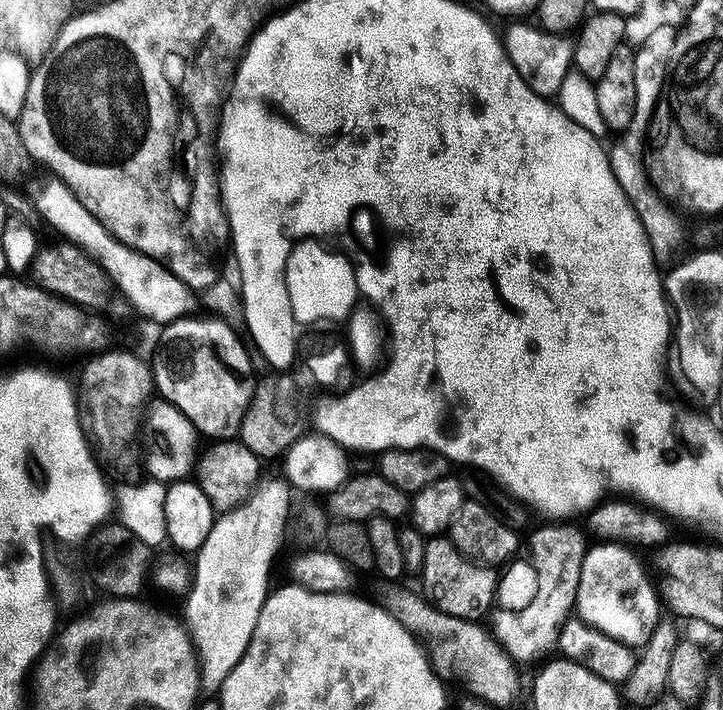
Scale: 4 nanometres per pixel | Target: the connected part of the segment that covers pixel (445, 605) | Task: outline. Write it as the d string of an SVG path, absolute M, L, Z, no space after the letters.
M451 539L428 540L426 558L422 558L422 570L418 573L418 580L424 599L438 610L454 614L454 618L480 622L491 613L496 598L497 573L489 565L469 560L455 548Z

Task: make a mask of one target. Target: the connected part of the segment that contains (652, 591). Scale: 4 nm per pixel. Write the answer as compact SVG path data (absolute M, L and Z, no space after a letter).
M593 543L584 553L582 570L578 578L578 590L576 591L576 607L574 609L575 615L582 623L588 624L594 630L628 645L633 650L639 649L647 643L657 624L662 620L662 615L660 615L662 605L659 595L653 583L647 580L635 554L637 555L631 547L623 544Z

